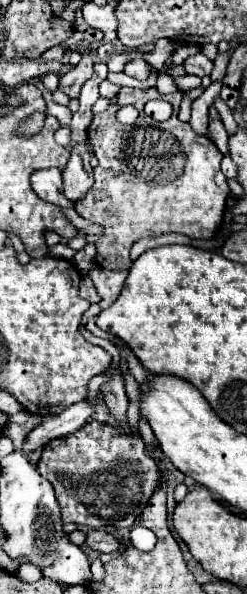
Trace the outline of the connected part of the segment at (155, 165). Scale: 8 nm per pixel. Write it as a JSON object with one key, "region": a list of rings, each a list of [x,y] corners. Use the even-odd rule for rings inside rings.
{"region":[[[121,87],[117,93],[115,105],[111,103],[109,109],[101,115],[95,115],[87,135],[89,143],[93,145],[93,153],[99,159],[99,165],[93,169],[95,183],[87,191],[87,195],[79,201],[75,201],[75,211],[97,225],[103,225],[103,235],[95,243],[97,245],[97,265],[111,271],[127,271],[131,267],[129,249],[135,241],[141,237],[155,237],[163,233],[183,233],[193,239],[211,239],[217,231],[217,227],[223,221],[223,211],[227,205],[227,197],[231,195],[231,189],[227,185],[225,175],[221,173],[219,165],[223,155],[217,151],[213,141],[205,135],[197,135],[189,123],[179,121],[179,103],[181,103],[181,91],[163,95],[157,91],[157,87],[151,89],[133,89],[133,87]],[[149,99],[165,99],[173,105],[173,115],[169,121],[155,121],[143,113],[143,105]],[[123,105],[133,105],[139,111],[139,119],[133,125],[121,127],[115,119],[115,113]]]}

